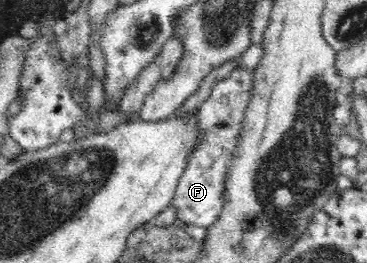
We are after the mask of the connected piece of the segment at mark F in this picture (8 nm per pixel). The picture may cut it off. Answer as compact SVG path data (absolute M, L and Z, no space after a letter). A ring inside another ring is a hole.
M251 67L237 68L225 79L218 81L207 100L196 111L197 127L203 133L203 139L186 161L187 167L177 182L172 201L177 208L177 220L182 225L211 227L223 211L225 181L235 161L240 134L244 131L245 111L251 101L251 89L255 83L254 71Z

